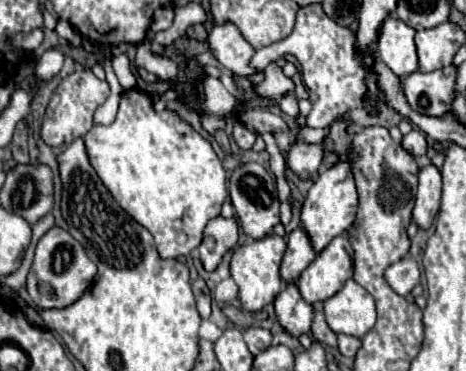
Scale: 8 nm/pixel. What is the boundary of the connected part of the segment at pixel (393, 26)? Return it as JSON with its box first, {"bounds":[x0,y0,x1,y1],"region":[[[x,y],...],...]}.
{"bounds":[377,19,419,77],"region":[[[387,19],[381,27],[377,53],[381,61],[399,77],[405,77],[419,69],[417,49],[415,49],[413,27],[401,23],[399,19]]]}

